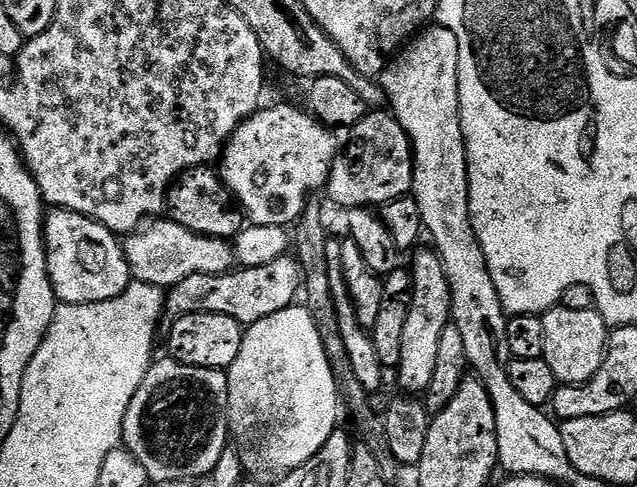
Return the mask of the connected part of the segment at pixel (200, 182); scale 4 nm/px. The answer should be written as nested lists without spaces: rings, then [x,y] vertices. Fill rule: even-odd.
[[[208,164],[195,166],[173,182],[168,195],[166,214],[171,221],[182,224],[182,228],[190,228],[192,232],[211,238],[235,240],[246,225],[243,206],[221,178],[219,169]]]

